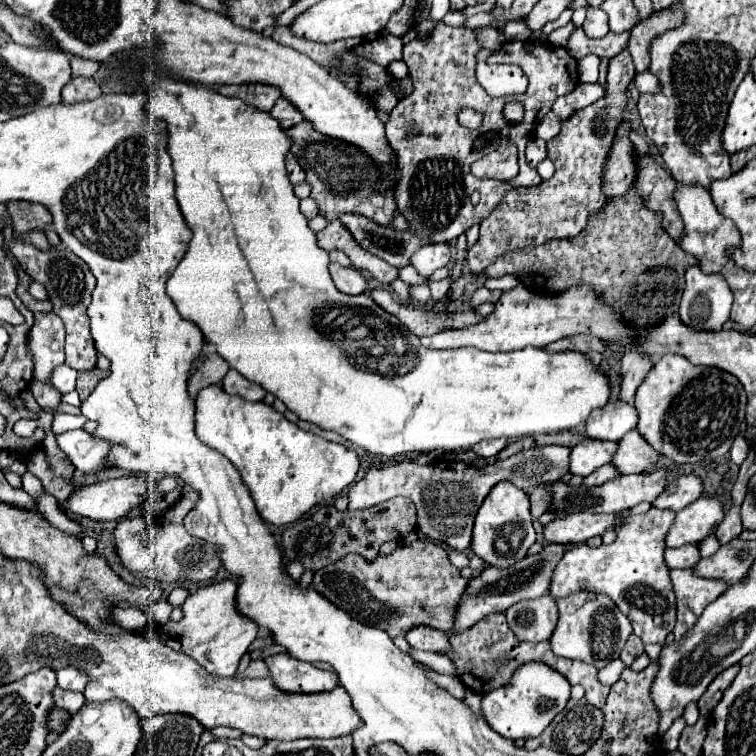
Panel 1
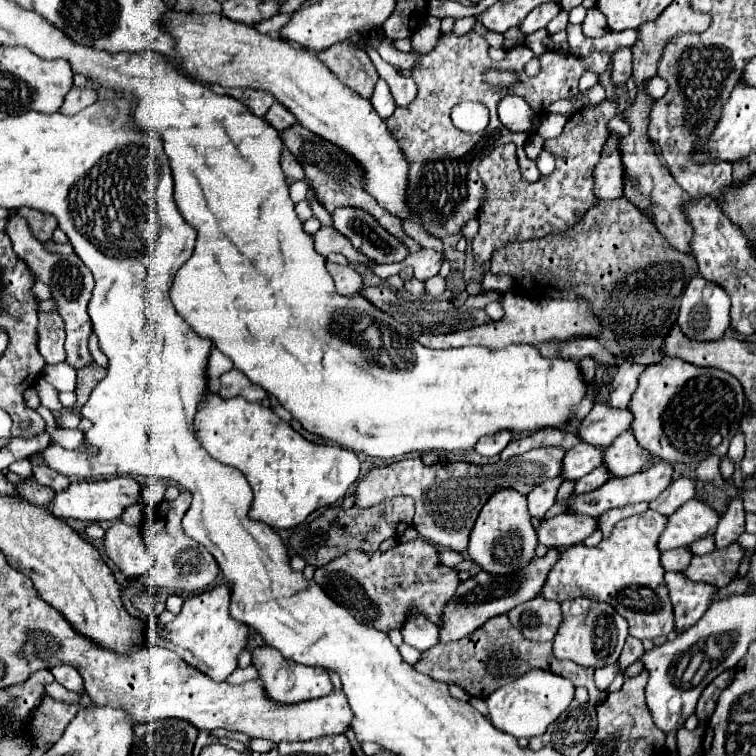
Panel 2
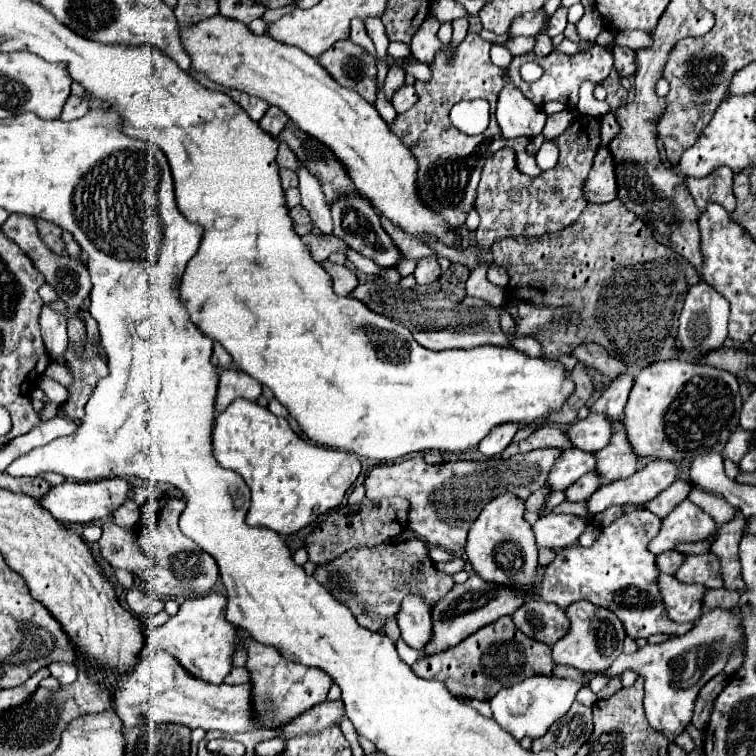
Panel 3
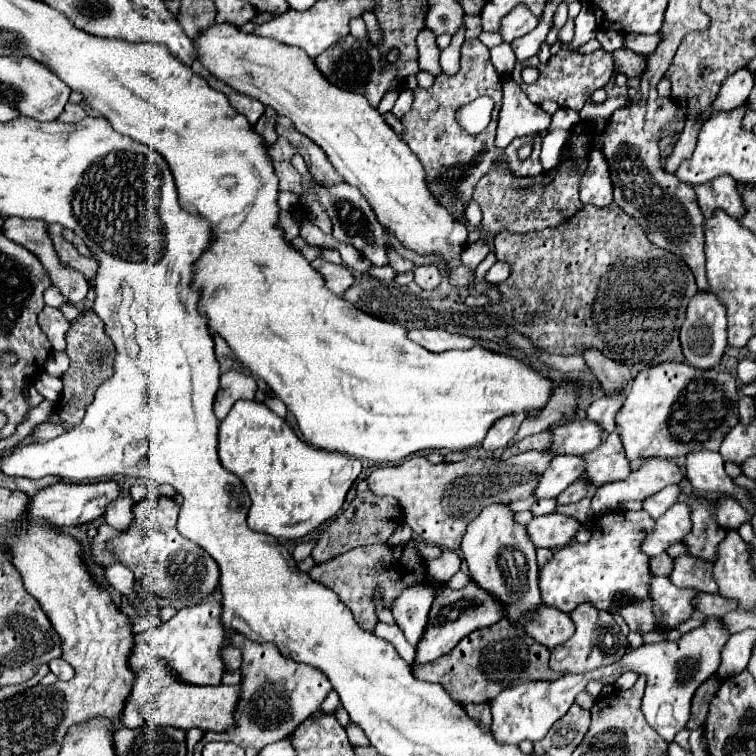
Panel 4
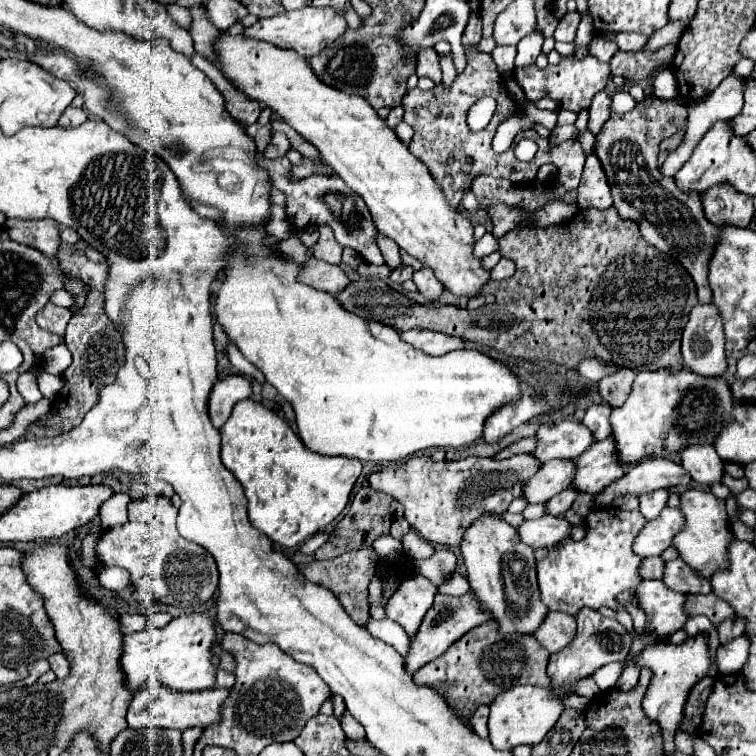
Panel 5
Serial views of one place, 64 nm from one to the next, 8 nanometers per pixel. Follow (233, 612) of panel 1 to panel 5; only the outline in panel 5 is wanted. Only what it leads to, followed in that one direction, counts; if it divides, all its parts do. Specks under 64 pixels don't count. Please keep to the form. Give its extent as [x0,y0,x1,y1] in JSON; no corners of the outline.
[120,610,216,692]

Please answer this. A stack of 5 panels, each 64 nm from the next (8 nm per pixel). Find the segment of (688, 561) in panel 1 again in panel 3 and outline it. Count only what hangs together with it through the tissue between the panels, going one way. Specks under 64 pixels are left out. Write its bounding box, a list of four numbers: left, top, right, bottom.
[656,550,686,574]

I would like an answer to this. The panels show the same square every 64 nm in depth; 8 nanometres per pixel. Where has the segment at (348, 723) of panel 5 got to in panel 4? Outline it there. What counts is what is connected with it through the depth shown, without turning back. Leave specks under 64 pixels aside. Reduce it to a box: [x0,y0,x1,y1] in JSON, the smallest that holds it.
[346,724,370,746]

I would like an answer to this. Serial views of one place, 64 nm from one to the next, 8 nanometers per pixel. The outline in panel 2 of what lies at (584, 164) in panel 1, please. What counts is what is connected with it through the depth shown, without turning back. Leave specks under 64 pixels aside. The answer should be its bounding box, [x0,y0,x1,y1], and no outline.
[472,48,632,264]

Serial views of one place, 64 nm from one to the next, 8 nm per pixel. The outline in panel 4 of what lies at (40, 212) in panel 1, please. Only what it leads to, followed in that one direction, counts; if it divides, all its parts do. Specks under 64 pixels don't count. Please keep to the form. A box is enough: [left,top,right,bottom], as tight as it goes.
[48,224,96,280]

